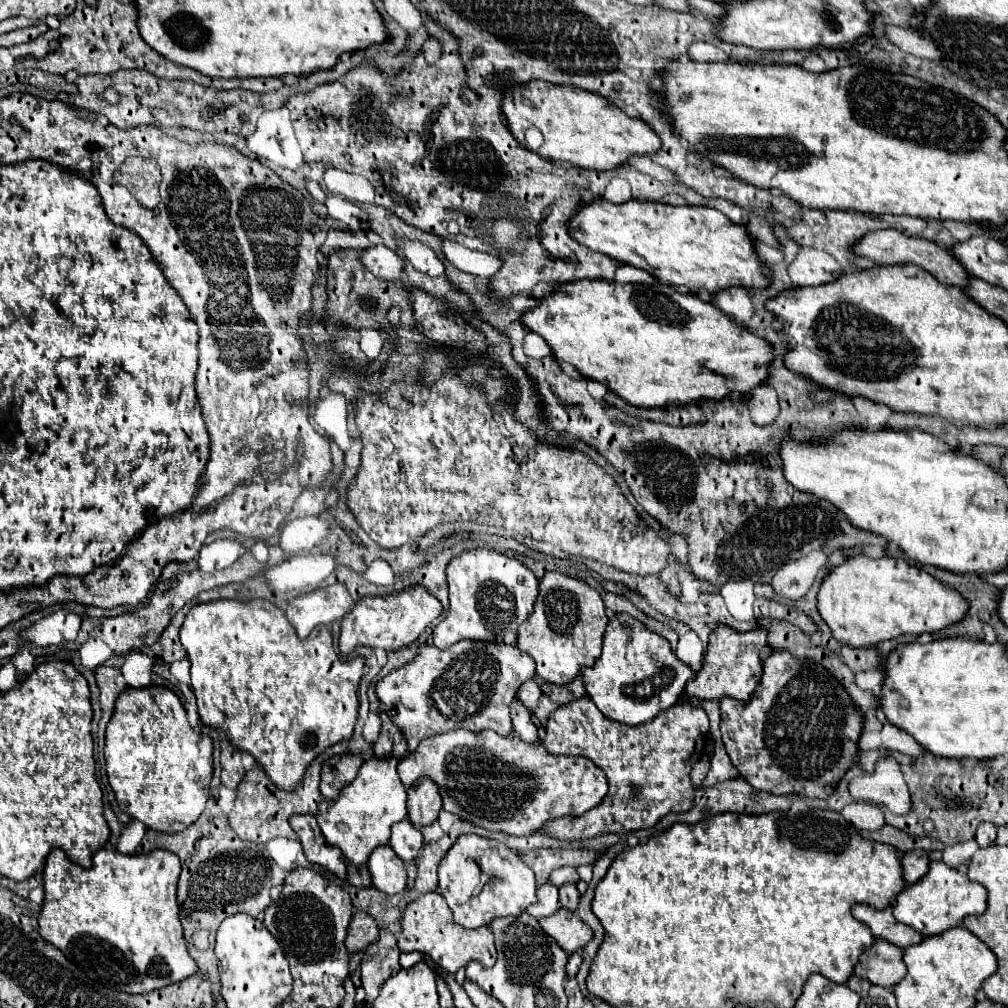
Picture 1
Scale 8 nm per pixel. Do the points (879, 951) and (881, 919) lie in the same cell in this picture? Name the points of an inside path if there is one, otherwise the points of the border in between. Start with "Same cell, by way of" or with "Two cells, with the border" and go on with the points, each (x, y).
Two cells, with the border (875, 938), (883, 938), (884, 940), (889, 940), (890, 942), (892, 942), (892, 944), (896, 944), (898, 948), (902, 949)

